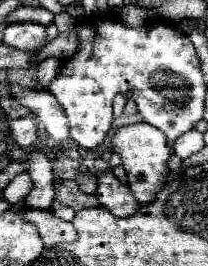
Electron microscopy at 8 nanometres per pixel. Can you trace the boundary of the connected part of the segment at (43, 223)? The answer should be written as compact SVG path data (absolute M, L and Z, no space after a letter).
M28 208L24 218L38 226L38 232L40 232L40 238L44 240L44 246L56 246L62 242L74 242L76 240L74 226L70 222L60 220L50 210L42 212L42 210Z

